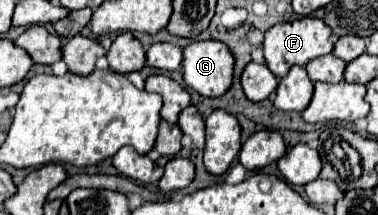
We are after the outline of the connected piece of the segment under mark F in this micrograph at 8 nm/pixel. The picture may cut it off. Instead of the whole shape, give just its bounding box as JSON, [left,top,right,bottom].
[263,16,333,78]

